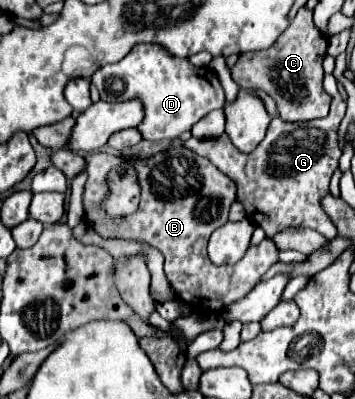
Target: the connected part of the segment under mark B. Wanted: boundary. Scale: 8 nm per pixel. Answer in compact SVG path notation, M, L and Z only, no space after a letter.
M172 145L166 151L156 153L150 159L134 159L134 163L128 163L138 177L138 185L140 185L140 207L136 213L126 215L126 217L106 217L108 213L102 207L104 197L110 195L110 187L108 187L108 173L116 167L120 167L120 157L114 155L106 155L106 153L96 153L94 157L88 157L88 181L84 187L84 211L86 211L86 223L104 239L130 239L130 241L142 241L148 243L152 247L156 247L162 255L164 255L164 273L166 279L170 283L170 287L174 289L174 293L186 303L190 305L190 309L194 311L204 311L204 313L220 313L226 307L230 307L232 303L240 301L242 297L246 297L254 285L260 283L262 275L278 263L278 247L276 243L272 243L269 238L264 239L260 245L250 246L242 259L236 265L214 265L208 259L206 253L206 243L208 237L212 235L214 229L218 229L220 225L224 225L228 221L228 211L230 205L236 201L236 183L232 179L228 179L224 173L220 173L208 159L192 153L190 149L182 147L182 145Z

